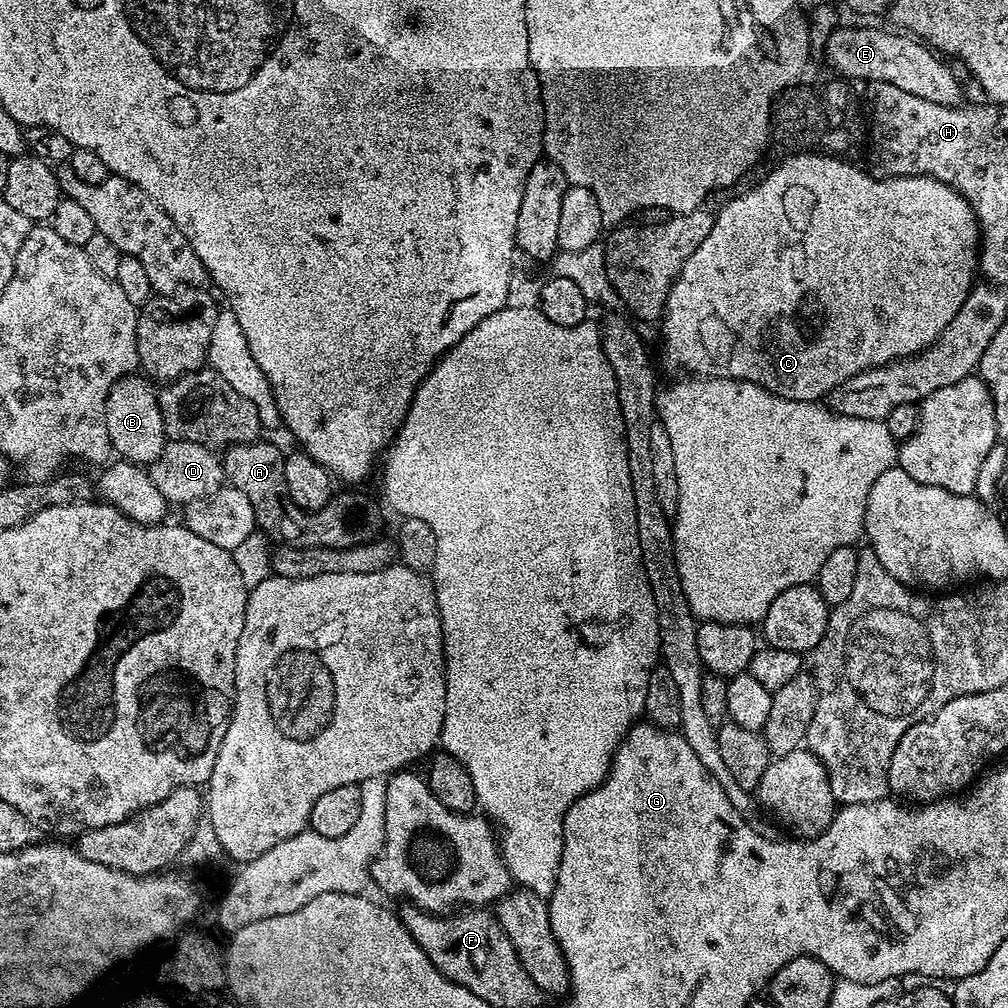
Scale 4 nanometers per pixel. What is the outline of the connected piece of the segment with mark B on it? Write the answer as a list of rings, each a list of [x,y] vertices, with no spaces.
[[[143,375],[123,376],[117,384],[113,384],[106,402],[106,430],[112,452],[130,464],[151,465],[153,460],[160,457],[166,443],[162,414],[156,401],[157,389],[151,386]]]

